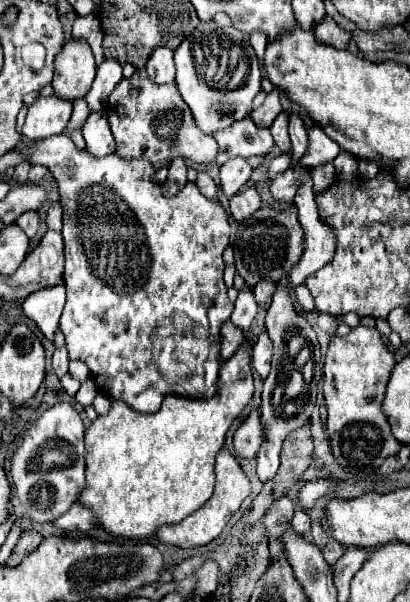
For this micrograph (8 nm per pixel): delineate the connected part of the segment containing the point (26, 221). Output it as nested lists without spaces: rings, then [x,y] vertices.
[[[27,211],[27,213],[23,213],[23,215],[17,219],[17,225],[25,231],[25,235],[27,235],[29,239],[33,239],[35,233],[37,233],[37,227],[39,227],[39,215],[37,215],[37,211]]]

